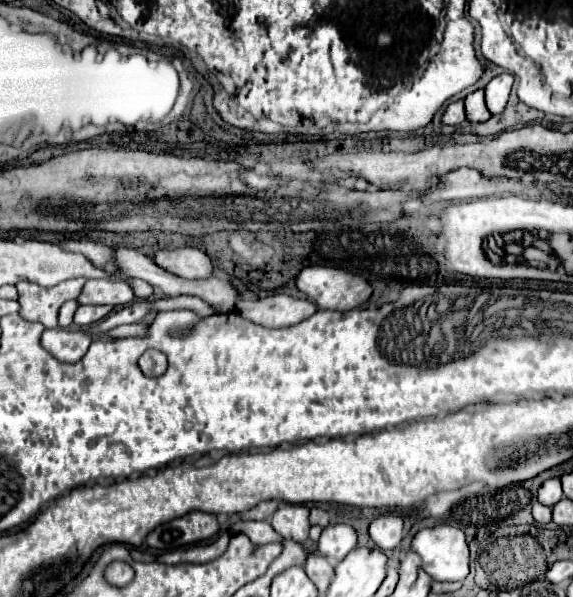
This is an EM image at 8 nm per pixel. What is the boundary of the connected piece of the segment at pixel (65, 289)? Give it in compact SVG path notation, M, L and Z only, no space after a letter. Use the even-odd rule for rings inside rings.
M71 278L57 286L43 288L33 282L17 282L21 318L27 322L41 322L45 328L57 328L57 310L63 302L77 298L87 278Z

